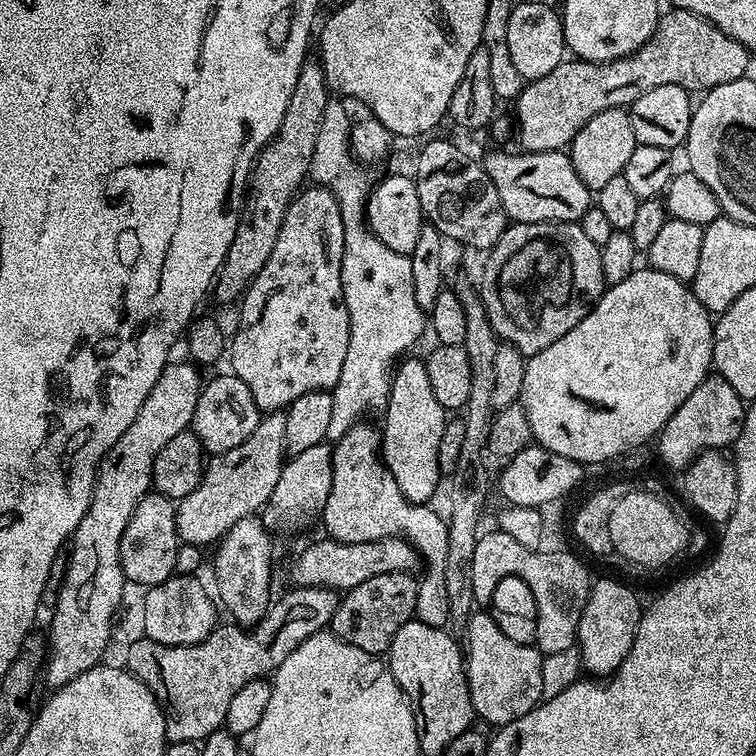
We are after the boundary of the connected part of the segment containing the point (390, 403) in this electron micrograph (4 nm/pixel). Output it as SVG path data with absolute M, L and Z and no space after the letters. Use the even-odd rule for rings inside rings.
M404 358L395 365L390 376L390 387L386 407L383 409L384 428L382 427L382 455L384 465L390 470L394 482L398 482L398 490L409 504L428 504L440 484L442 473L438 466L438 442L442 438L442 430L446 423L446 409L434 398L434 390L430 387L430 374L426 374L424 360L408 360Z

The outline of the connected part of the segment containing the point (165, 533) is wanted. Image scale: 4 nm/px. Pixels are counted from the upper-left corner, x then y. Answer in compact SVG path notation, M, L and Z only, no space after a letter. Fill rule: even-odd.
M150 490L138 502L122 534L120 562L129 585L144 584L145 589L166 582L176 572L176 555L182 541L176 525L176 504L170 497Z

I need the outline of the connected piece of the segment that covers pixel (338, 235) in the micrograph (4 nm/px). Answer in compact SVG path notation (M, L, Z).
M323 186L311 187L305 187L297 192L292 199L292 205L286 210L286 218L282 218L282 230L278 230L278 242L274 242L274 250L270 253L270 258L266 258L266 266L262 266L262 270L252 279L251 286L248 287L248 291L244 293L239 301L240 325L236 328L236 337L233 340L231 337L230 340L231 371L239 380L246 382L246 390L250 390L257 408L264 414L287 409L288 405L294 402L294 398L302 398L302 394L307 392L319 392L335 388L338 382L338 374L342 374L342 362L346 362L346 346L350 338L350 318L342 294L342 254L344 253L342 214L338 202L329 188Z

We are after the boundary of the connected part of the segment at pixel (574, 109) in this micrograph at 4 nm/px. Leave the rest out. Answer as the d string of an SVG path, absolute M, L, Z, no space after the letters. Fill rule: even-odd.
M669 7L656 24L654 34L637 52L622 57L620 60L608 60L605 64L592 64L589 60L566 58L546 78L527 81L522 94L515 100L514 132L520 135L519 147L525 152L559 152L571 145L574 134L602 110L631 106L635 100L642 98L646 90L654 86L682 86L689 94L703 94L714 86L726 82L745 79L750 53L742 47L733 36L722 34L709 20L703 20L698 14L681 8Z

